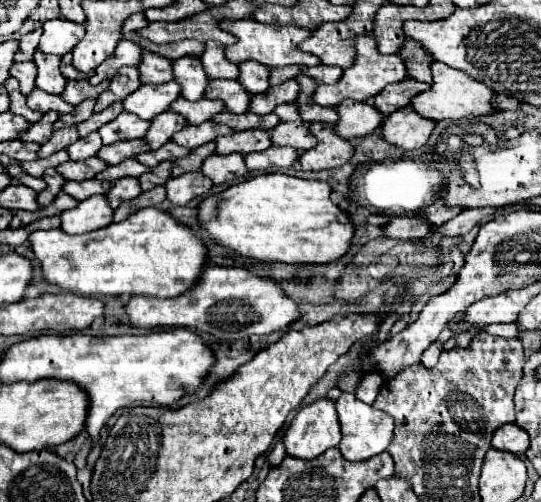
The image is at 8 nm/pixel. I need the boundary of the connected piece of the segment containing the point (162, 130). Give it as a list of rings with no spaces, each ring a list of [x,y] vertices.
[[[173,111],[159,113],[151,119],[151,125],[145,133],[145,141],[151,149],[159,149],[163,143],[167,143],[173,137],[173,133],[177,133],[185,125],[187,125],[187,121]]]

